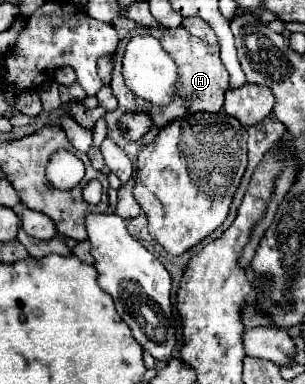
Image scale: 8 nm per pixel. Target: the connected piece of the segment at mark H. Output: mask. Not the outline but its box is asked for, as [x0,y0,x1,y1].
[106,26,228,144]

